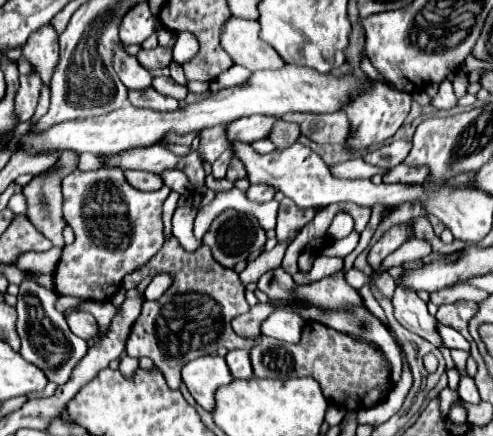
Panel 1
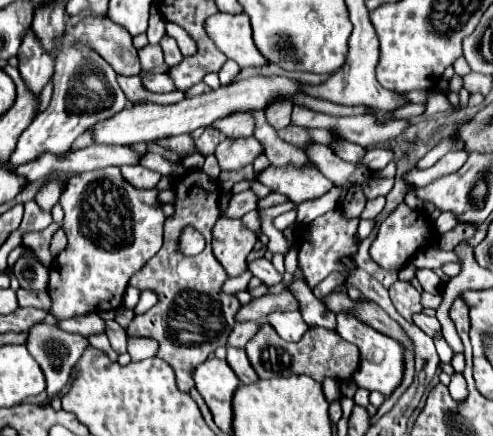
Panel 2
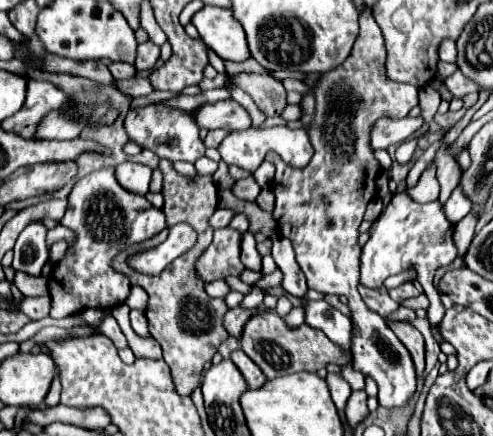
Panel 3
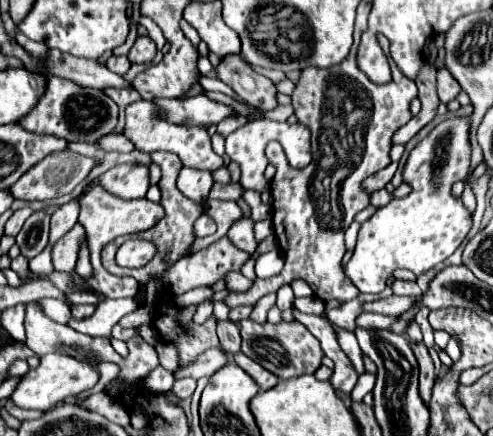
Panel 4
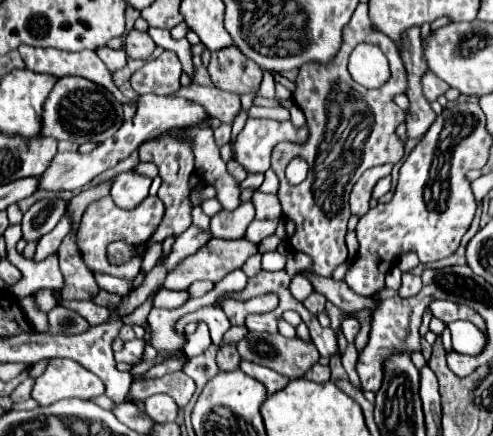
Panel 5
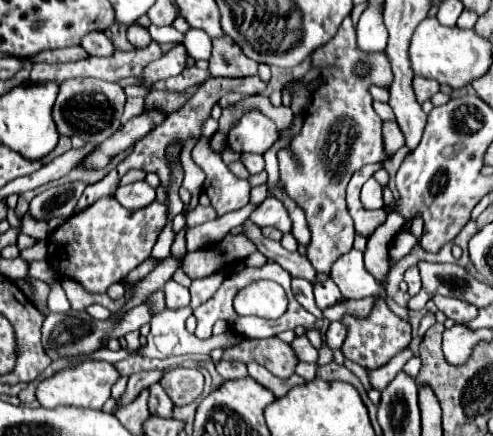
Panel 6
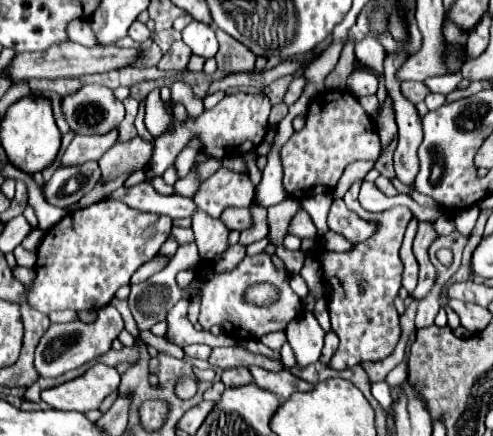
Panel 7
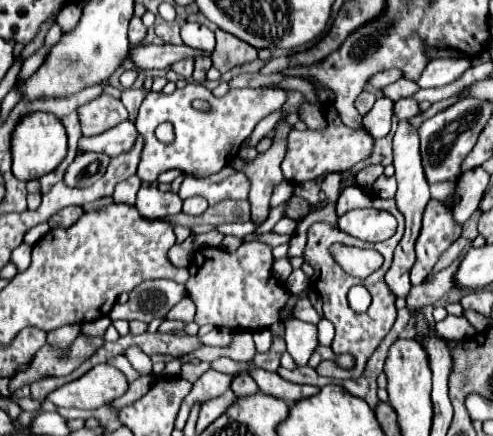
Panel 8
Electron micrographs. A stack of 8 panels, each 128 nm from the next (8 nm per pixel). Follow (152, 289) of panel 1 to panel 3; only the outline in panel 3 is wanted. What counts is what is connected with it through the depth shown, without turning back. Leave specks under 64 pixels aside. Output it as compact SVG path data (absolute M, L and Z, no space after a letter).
M132 310L132 312L130 312L130 322L132 322L132 328L134 328L136 334L140 334L140 336L148 336L144 310Z

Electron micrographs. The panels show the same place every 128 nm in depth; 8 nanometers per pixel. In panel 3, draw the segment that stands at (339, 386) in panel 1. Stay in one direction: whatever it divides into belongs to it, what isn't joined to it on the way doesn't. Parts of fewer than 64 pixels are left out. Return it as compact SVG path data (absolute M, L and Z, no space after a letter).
M260 312L254 318L250 318L240 336L240 344L242 350L252 358L252 362L258 364L266 378L280 378L294 372L318 372L328 364L344 366L350 360L350 354L342 348L336 348L336 344L332 344L332 340L328 340L324 332L310 328L308 324L290 330L276 312Z

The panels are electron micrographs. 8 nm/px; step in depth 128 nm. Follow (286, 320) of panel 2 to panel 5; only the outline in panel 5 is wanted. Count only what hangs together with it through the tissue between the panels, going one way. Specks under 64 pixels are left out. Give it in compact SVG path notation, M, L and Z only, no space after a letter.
M312 292L302 304L304 304L304 308L308 308L308 312L312 312L314 316L318 316L318 314L324 310L326 298L324 298L320 292Z

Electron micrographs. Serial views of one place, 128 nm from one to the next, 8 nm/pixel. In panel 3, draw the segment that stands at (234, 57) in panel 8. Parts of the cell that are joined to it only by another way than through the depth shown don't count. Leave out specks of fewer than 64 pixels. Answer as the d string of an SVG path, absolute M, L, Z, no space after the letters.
M238 74L232 76L232 82L248 92L266 116L280 116L286 108L286 90L282 82L268 74Z

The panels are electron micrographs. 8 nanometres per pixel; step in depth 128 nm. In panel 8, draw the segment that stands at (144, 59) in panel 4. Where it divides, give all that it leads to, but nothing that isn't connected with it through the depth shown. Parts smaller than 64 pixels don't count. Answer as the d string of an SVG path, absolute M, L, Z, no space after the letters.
M134 16L130 20L130 28L128 28L128 40L132 46L138 46L142 44L142 40L146 38L146 26L142 24L142 20L138 16Z

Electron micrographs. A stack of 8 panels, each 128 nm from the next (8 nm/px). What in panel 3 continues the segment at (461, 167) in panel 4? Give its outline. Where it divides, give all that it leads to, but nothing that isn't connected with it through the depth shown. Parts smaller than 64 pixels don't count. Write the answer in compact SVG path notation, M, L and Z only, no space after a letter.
M406 190L395 195L399 195L399 202L394 202L392 198L384 214L372 224L370 230L372 236L362 248L360 282L368 288L380 288L388 276L408 268L416 268L418 282L422 284L426 296L430 300L440 302L440 294L432 284L432 280L434 280L434 272L440 266L448 266L456 258L456 246L452 240L454 226L446 220L440 202L428 202L428 204L412 202Z

